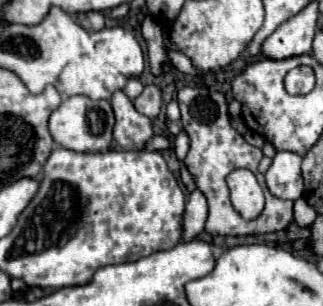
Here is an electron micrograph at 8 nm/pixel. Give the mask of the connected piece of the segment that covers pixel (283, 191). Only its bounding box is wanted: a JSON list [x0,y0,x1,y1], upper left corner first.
[266,151,304,199]

